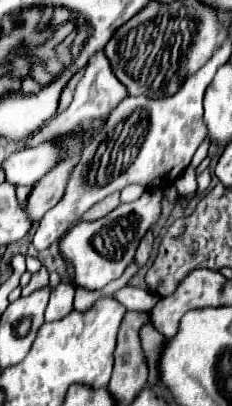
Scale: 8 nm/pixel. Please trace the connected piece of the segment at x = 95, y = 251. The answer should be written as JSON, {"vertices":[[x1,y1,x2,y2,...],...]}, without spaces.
{"vertices":[[145,190,143,196,129,204,119,204,107,216,93,222,75,224,61,240,59,252,75,270,75,284,87,290,99,290,111,280,119,278,125,268,133,262,135,250,145,232,161,218,163,190]]}

